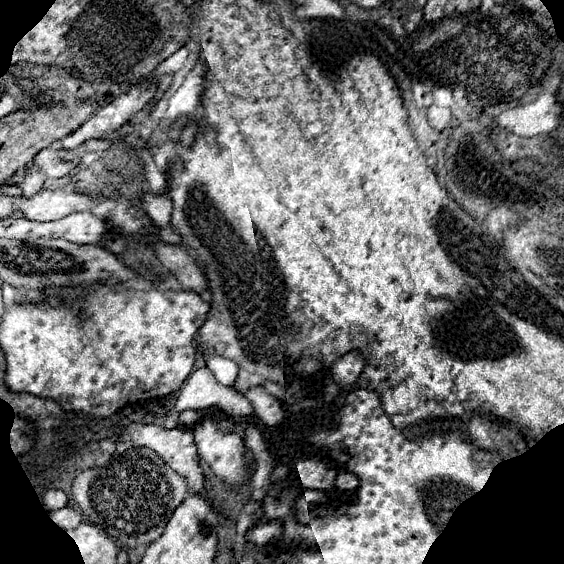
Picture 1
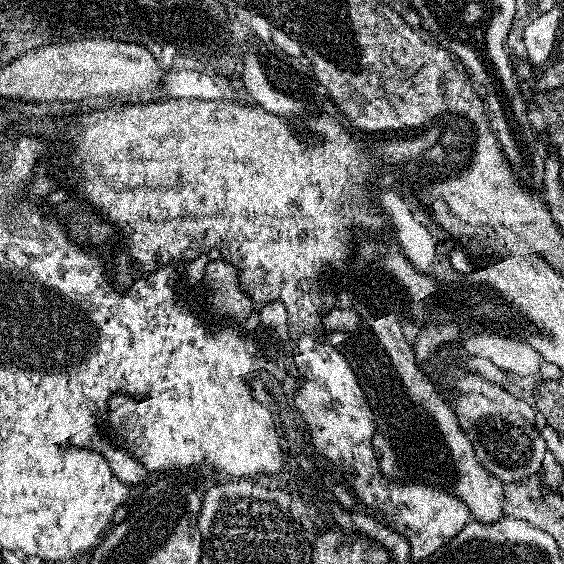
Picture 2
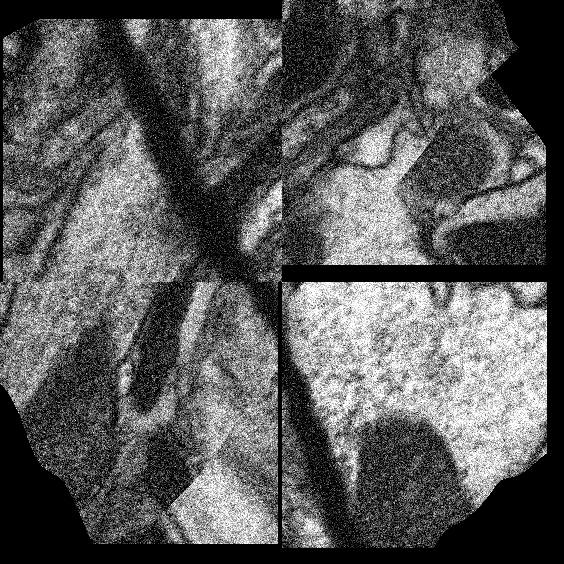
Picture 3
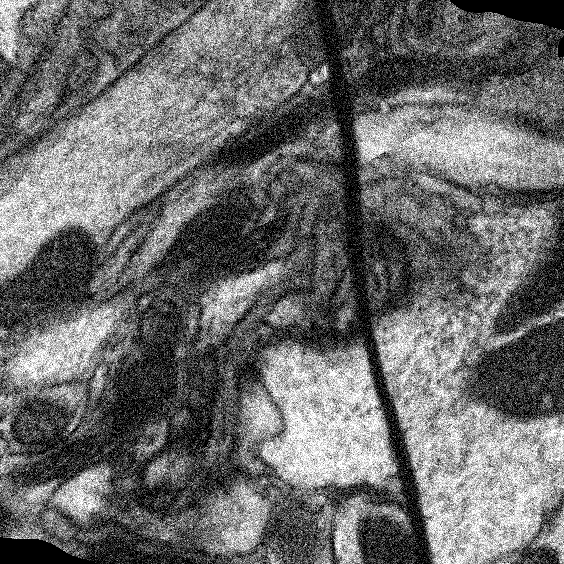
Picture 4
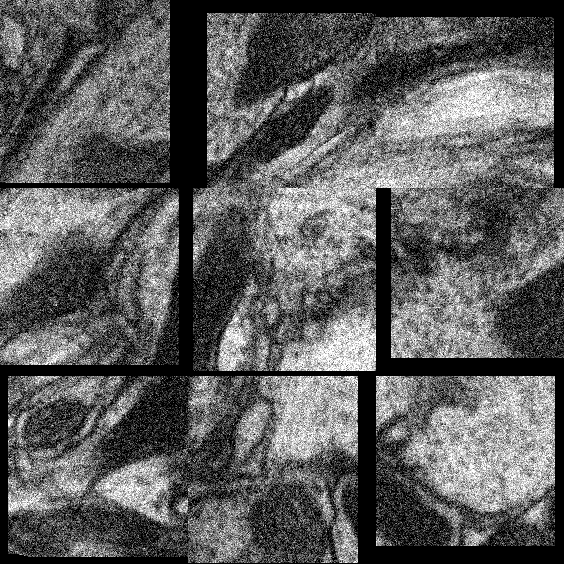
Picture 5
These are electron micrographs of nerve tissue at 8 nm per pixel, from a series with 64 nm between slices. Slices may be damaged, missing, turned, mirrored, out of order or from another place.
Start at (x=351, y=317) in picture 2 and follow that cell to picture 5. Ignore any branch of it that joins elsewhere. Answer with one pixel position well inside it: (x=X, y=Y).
(x=265, y=304)

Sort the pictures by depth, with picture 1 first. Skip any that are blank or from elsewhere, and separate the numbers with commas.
1, 2, 5, 3, 4

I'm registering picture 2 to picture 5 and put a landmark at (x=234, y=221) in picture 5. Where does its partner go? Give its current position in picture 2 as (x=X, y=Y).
(x=348, y=215)

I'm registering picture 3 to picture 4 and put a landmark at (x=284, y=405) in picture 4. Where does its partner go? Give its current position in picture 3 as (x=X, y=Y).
(x=365, y=174)

